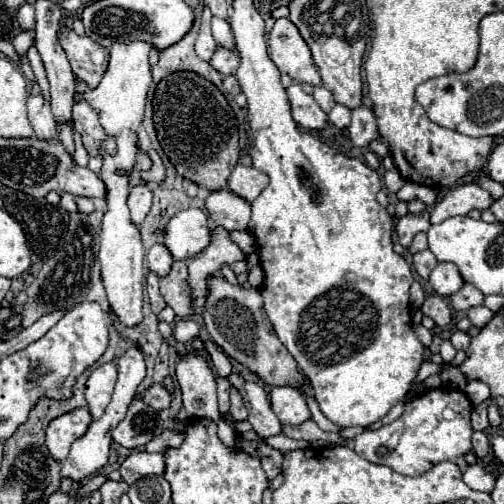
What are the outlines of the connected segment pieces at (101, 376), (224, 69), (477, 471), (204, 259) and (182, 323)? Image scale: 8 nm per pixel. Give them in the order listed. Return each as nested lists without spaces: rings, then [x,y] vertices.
[[[107,362],[107,364],[95,368],[91,372],[91,376],[87,378],[85,398],[87,398],[87,406],[89,406],[93,420],[97,420],[101,416],[101,412],[107,408],[111,394],[113,394],[115,380],[117,380],[117,368],[113,366],[113,362]]]
[[[217,48],[217,52],[215,52],[213,58],[211,58],[211,66],[213,66],[219,74],[223,74],[223,76],[231,76],[231,74],[237,72],[239,60],[241,60],[241,58],[237,56],[237,52],[229,52],[229,50],[225,50],[225,48]]]
[[[471,464],[467,468],[467,472],[463,474],[463,482],[473,488],[473,490],[479,490],[479,492],[487,492],[491,494],[493,488],[495,488],[495,478],[491,476],[491,472],[481,466],[481,464]]]
[[[217,226],[211,230],[211,242],[207,248],[203,248],[199,254],[195,254],[191,260],[187,260],[189,266],[189,284],[193,292],[193,306],[199,308],[205,302],[205,278],[211,274],[217,274],[222,265],[227,264],[235,274],[247,272],[249,284],[253,288],[259,288],[263,282],[263,270],[259,266],[247,268],[243,262],[245,254],[233,240],[229,238],[229,232],[223,226]]]
[[[189,318],[177,320],[177,324],[173,328],[173,336],[175,336],[177,342],[191,342],[199,336],[199,326]]]

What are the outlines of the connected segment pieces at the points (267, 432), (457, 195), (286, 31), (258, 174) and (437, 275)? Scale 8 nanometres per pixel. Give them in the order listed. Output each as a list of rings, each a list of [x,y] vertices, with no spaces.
[[[231,374],[229,382],[231,382],[231,386],[235,386],[241,392],[241,396],[245,400],[245,406],[249,410],[249,422],[251,422],[253,430],[261,438],[277,436],[277,434],[283,432],[283,426],[281,426],[279,418],[271,410],[267,394],[265,394],[265,390],[259,384],[247,382],[247,380],[243,380],[237,374]]]
[[[469,182],[469,184],[461,184],[455,188],[449,188],[445,192],[445,196],[433,206],[431,210],[431,224],[441,224],[443,220],[457,216],[457,214],[467,214],[469,210],[477,208],[477,210],[485,210],[493,204],[493,198],[487,190],[483,190],[481,186]]]
[[[279,18],[269,32],[269,56],[277,68],[295,82],[321,86],[321,76],[313,64],[311,50],[289,18]]]
[[[237,164],[229,176],[229,190],[247,202],[253,202],[267,184],[269,184],[269,176],[265,176],[261,170],[253,166],[247,168],[243,164]]]
[[[439,262],[429,276],[429,284],[437,294],[451,296],[465,284],[465,280],[461,278],[459,268],[453,262]]]

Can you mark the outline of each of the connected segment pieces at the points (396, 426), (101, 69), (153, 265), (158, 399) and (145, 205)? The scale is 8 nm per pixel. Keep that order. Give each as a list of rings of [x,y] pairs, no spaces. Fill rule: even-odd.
[[[427,390],[415,396],[401,418],[395,422],[381,426],[379,430],[361,432],[355,436],[355,452],[371,464],[389,466],[391,470],[405,476],[421,476],[431,470],[435,464],[449,460],[459,466],[461,472],[469,466],[465,462],[465,454],[471,452],[471,402],[459,390]]]
[[[61,28],[61,46],[67,52],[73,74],[87,82],[89,88],[97,88],[109,62],[109,50],[93,42],[89,36],[77,36],[73,30]]]
[[[155,244],[149,252],[147,252],[147,268],[151,272],[155,272],[159,278],[169,274],[169,268],[173,264],[173,258],[169,256],[169,250],[163,244]]]
[[[151,384],[143,394],[141,394],[143,402],[149,404],[153,410],[163,410],[163,408],[169,408],[171,404],[171,396],[169,392],[161,386],[161,384]]]
[[[139,184],[139,186],[131,188],[129,210],[131,210],[131,220],[137,226],[141,226],[147,212],[151,210],[151,202],[153,202],[153,192],[151,192],[151,188],[147,184]]]

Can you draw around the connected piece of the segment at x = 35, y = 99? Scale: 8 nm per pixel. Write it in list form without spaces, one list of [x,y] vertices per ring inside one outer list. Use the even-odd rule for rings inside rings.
[[[41,94],[29,96],[27,110],[29,110],[29,120],[31,120],[31,126],[35,130],[35,136],[39,140],[55,140],[57,122],[55,122],[51,106],[45,102],[45,98]]]

